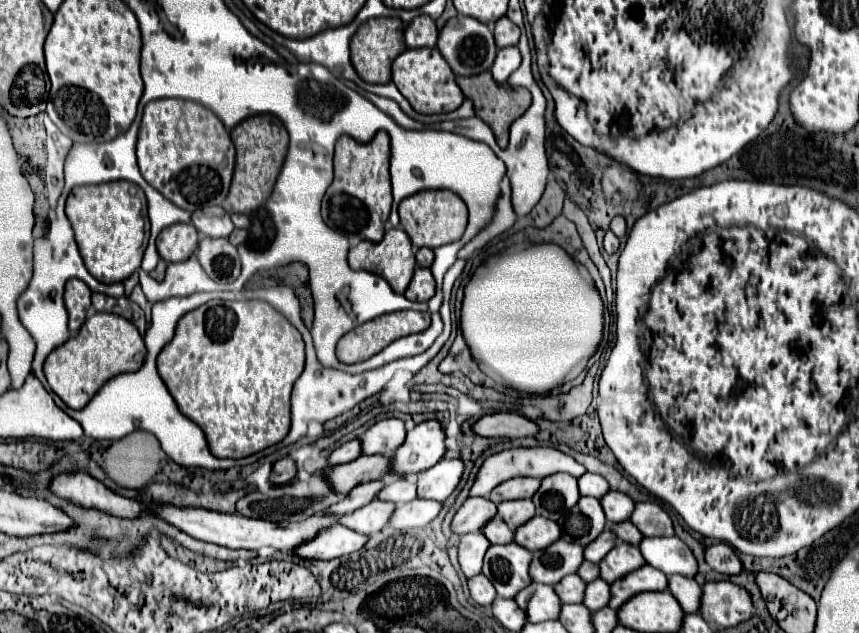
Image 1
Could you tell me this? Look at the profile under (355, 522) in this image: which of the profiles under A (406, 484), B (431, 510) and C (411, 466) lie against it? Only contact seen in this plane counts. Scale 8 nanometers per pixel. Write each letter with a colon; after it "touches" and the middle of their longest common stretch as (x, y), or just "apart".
A: touches (385, 501)
B: touches (391, 513)
C: apart

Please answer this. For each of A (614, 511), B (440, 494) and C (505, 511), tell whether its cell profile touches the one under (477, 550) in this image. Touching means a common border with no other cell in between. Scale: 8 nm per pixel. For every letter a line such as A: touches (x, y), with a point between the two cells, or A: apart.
A: apart
B: apart
C: apart

